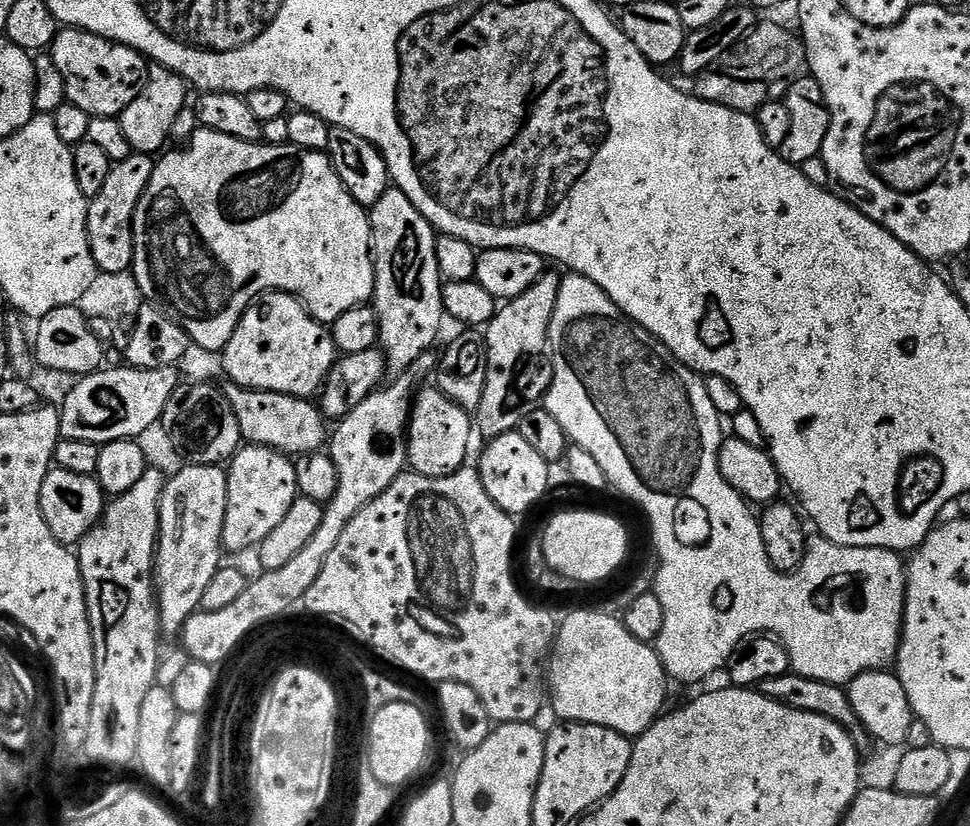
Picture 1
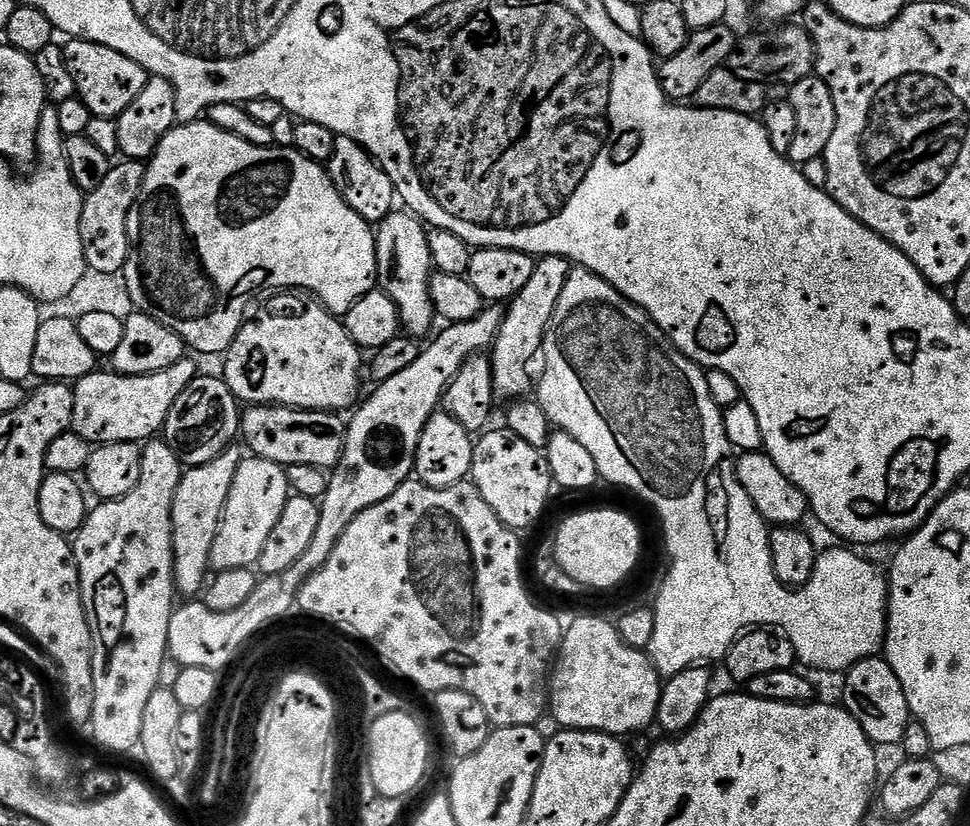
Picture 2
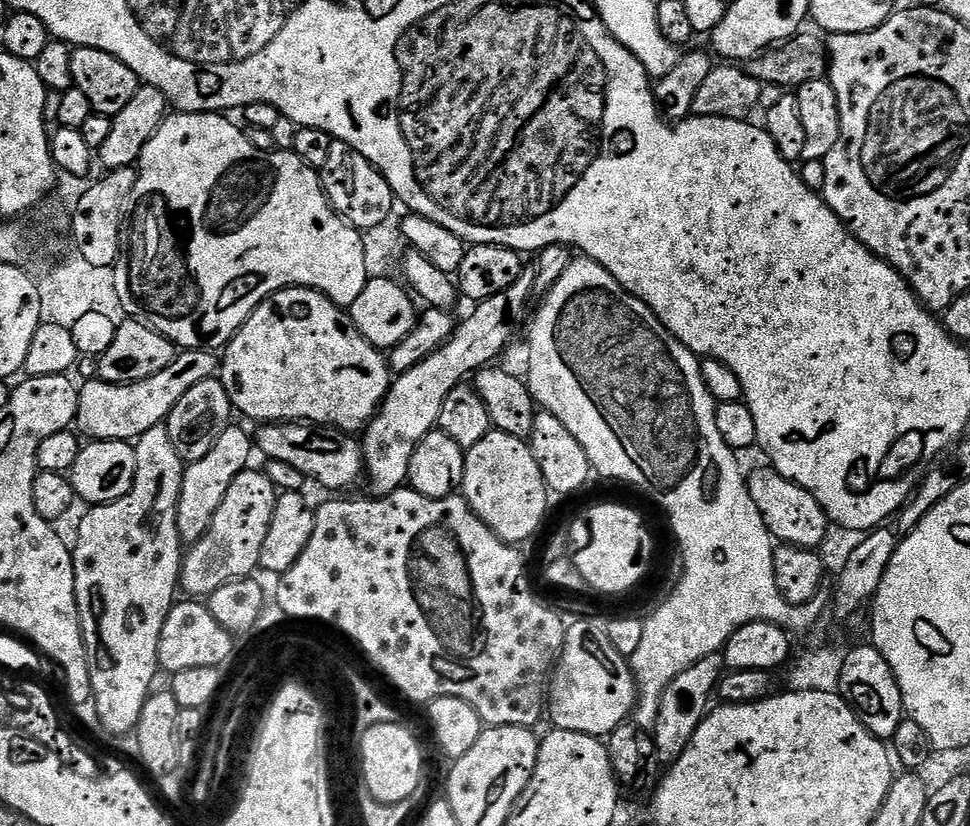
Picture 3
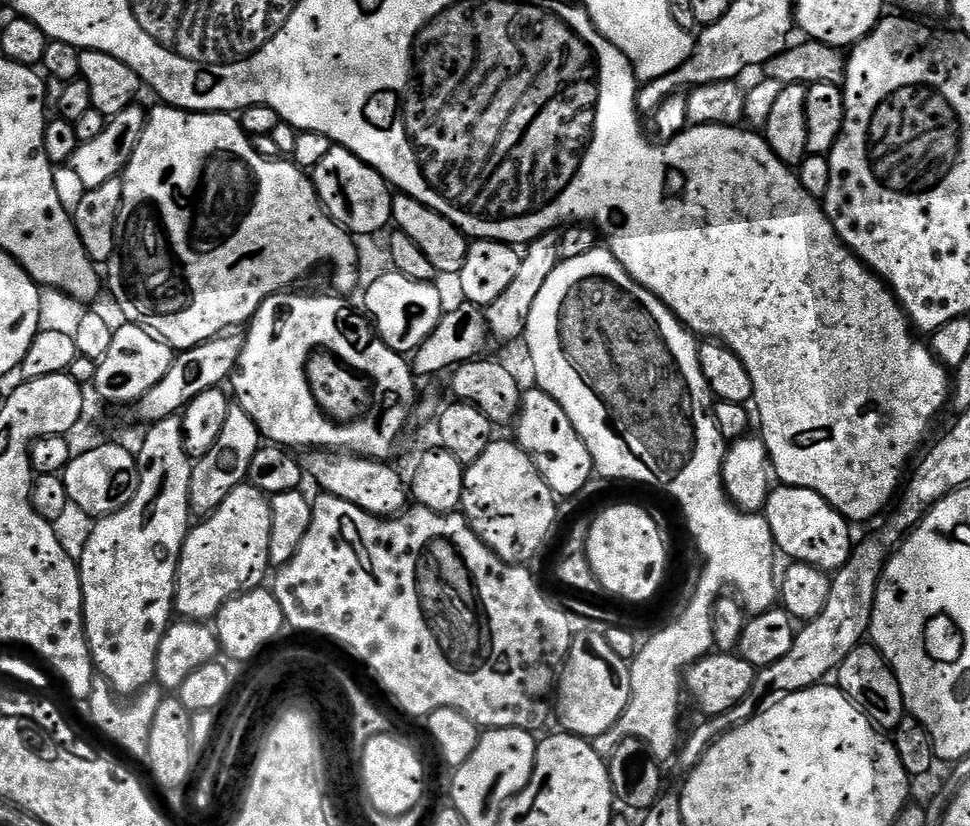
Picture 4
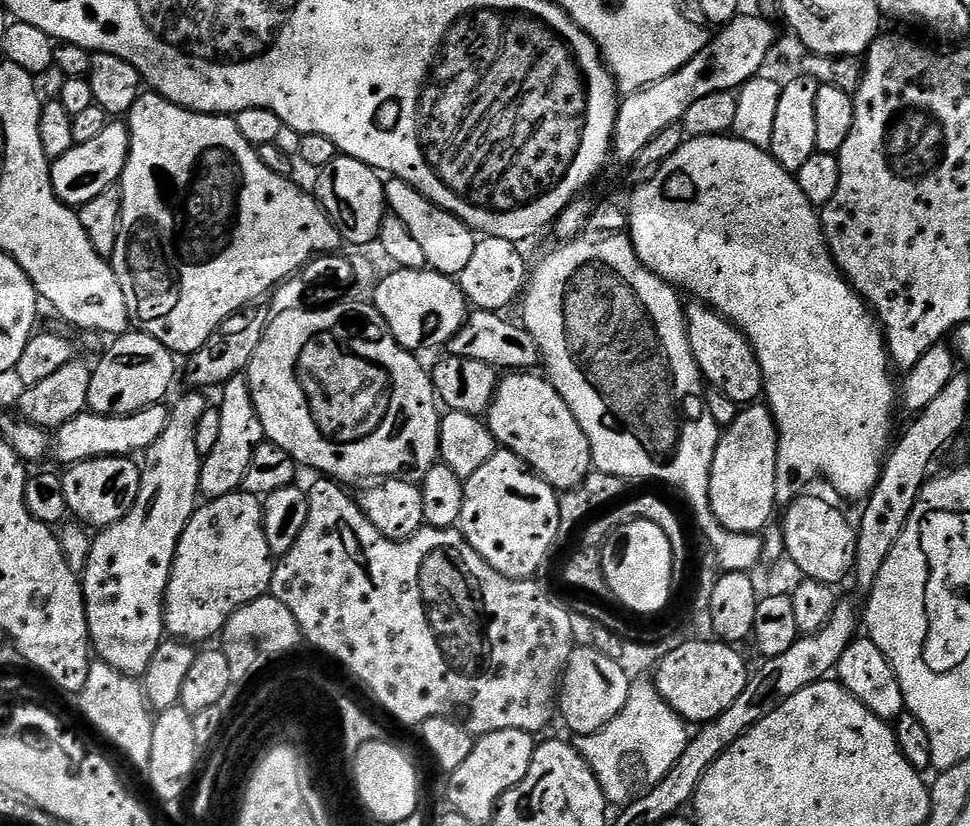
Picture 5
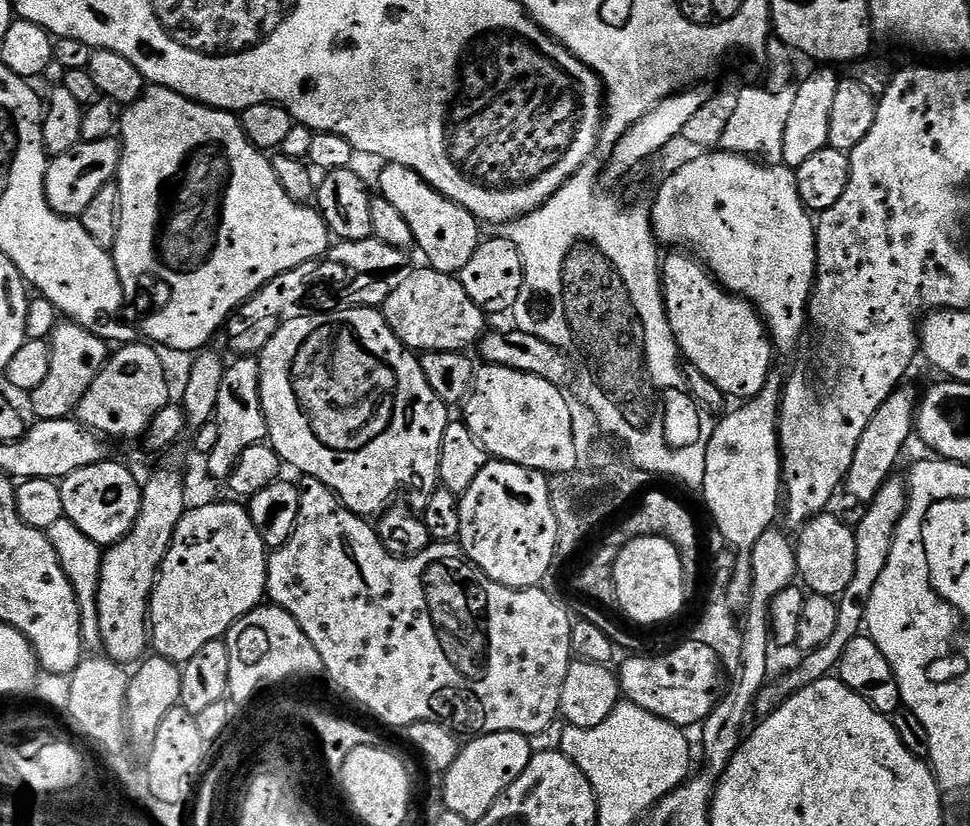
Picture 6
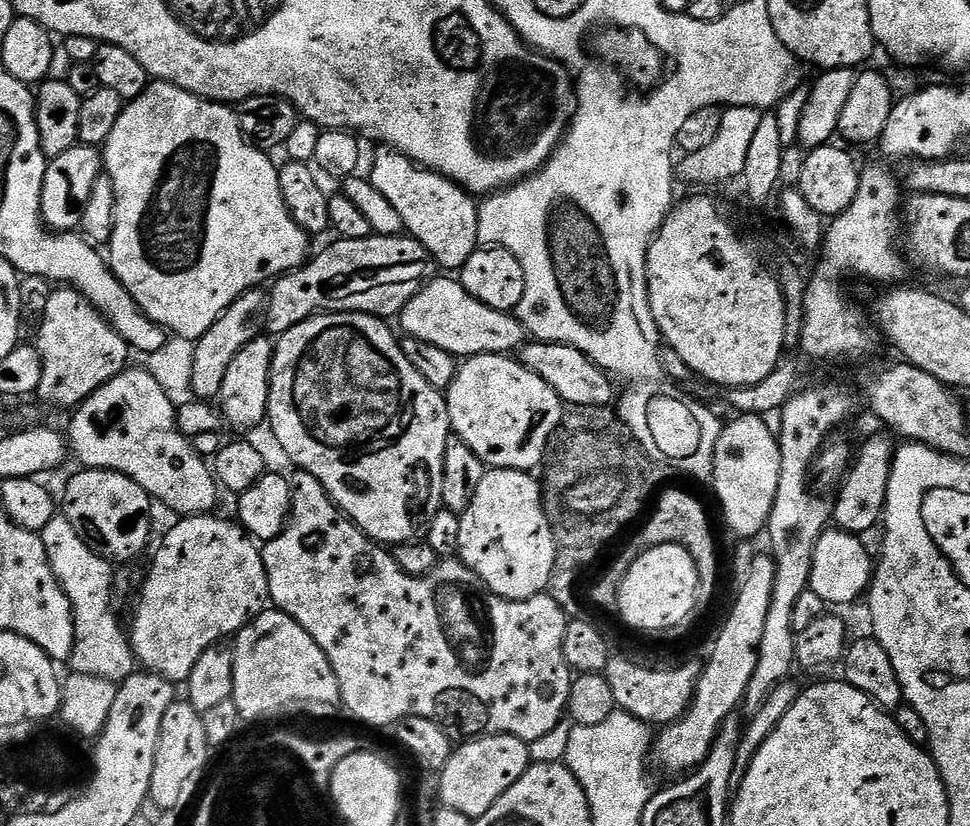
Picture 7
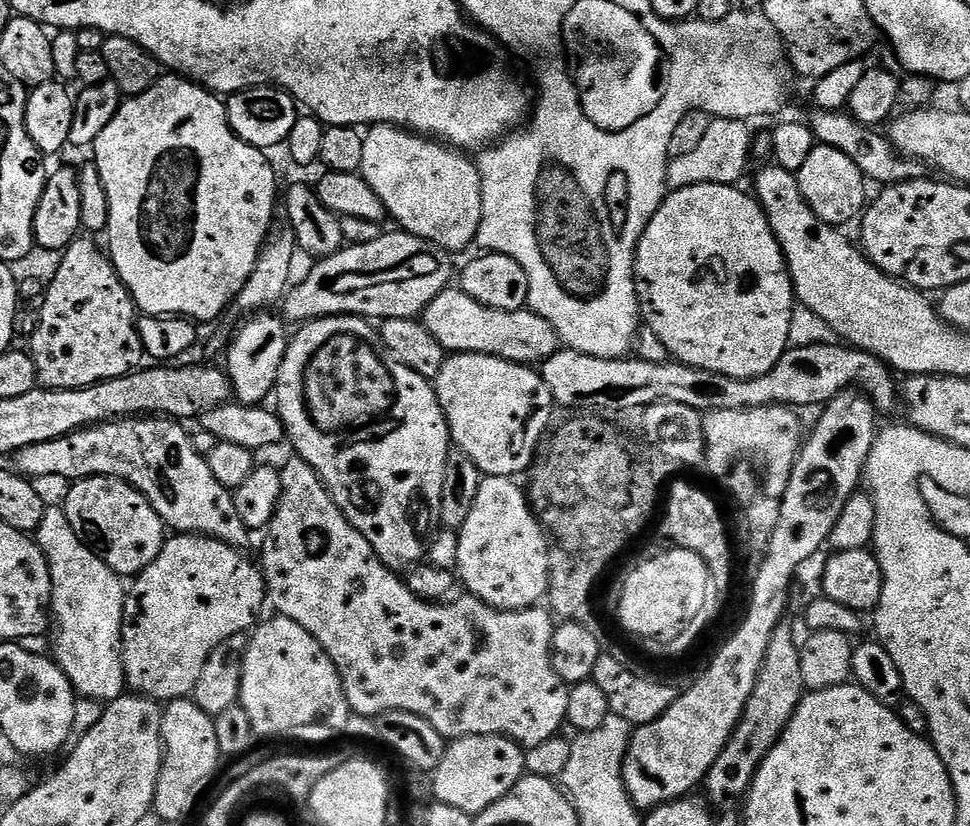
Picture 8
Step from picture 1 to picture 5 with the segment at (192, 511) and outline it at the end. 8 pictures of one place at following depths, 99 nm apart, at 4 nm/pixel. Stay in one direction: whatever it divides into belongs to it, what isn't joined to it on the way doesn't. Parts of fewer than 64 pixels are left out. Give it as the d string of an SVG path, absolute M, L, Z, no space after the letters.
M239 375L227 380L219 392L218 407L222 418L222 430L218 433L218 442L214 445L214 450L210 450L210 454L203 457L200 465L200 496L208 500L222 498L243 485L246 466L250 466L252 452L266 440L262 422L258 418L258 410L254 410L254 400L247 379Z

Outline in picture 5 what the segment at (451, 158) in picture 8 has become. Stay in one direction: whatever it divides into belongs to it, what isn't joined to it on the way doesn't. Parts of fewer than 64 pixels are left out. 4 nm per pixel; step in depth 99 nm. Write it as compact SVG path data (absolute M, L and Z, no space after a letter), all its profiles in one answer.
M395 178L385 183L384 199L391 215L402 218L402 223L409 228L410 235L420 243L431 271L456 278L462 270L466 270L478 239L477 233L473 232L468 225L461 222L454 214L450 214L445 208L440 208L434 202L430 202L414 186Z

